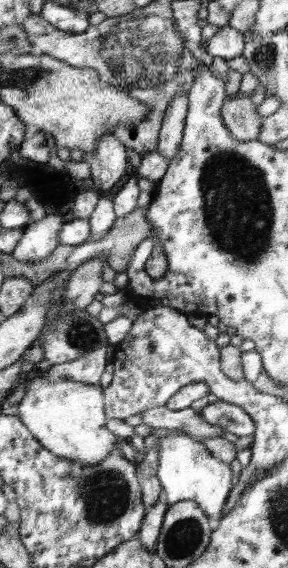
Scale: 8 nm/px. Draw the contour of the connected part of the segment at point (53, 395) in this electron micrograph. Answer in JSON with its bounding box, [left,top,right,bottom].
[18,364,119,465]

